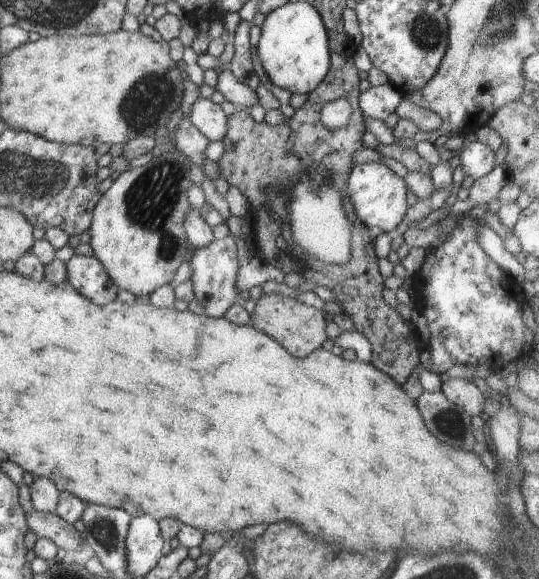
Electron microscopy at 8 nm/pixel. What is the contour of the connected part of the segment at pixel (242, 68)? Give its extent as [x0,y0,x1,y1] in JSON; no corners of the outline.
[229,20,262,91]

